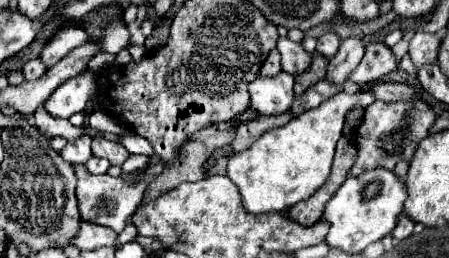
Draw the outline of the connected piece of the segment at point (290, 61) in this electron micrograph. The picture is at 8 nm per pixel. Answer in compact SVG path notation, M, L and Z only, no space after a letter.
M290 38L278 40L278 52L282 56L282 70L290 74L304 72L308 68L308 62L312 60L312 56L302 48L300 42L292 42Z

